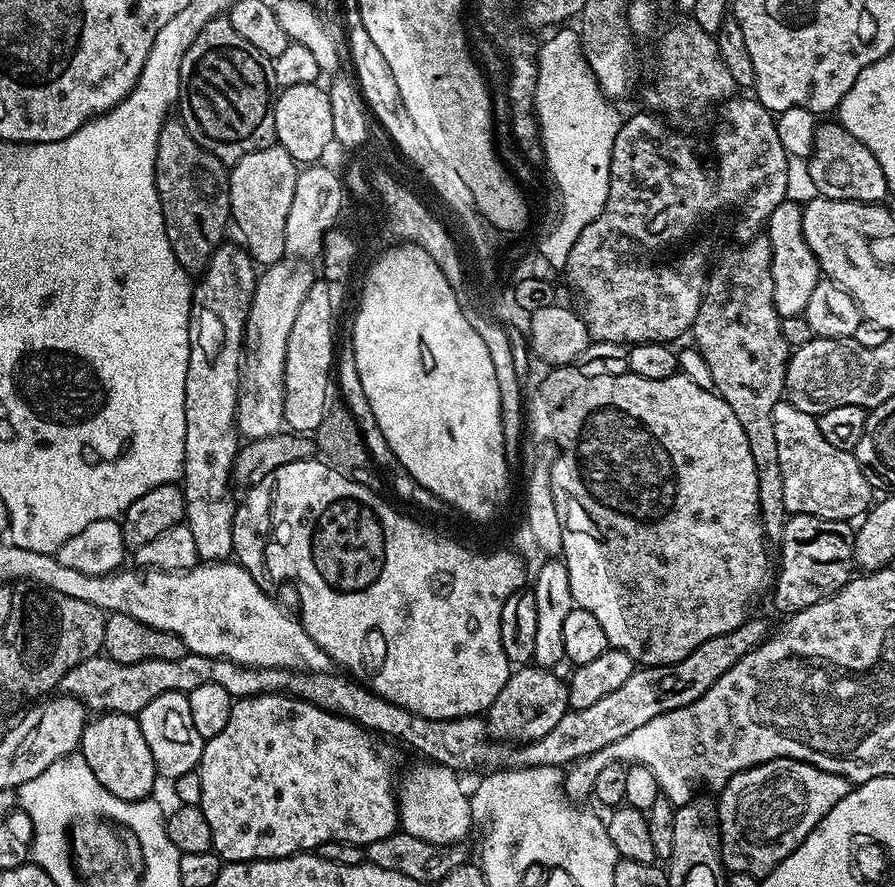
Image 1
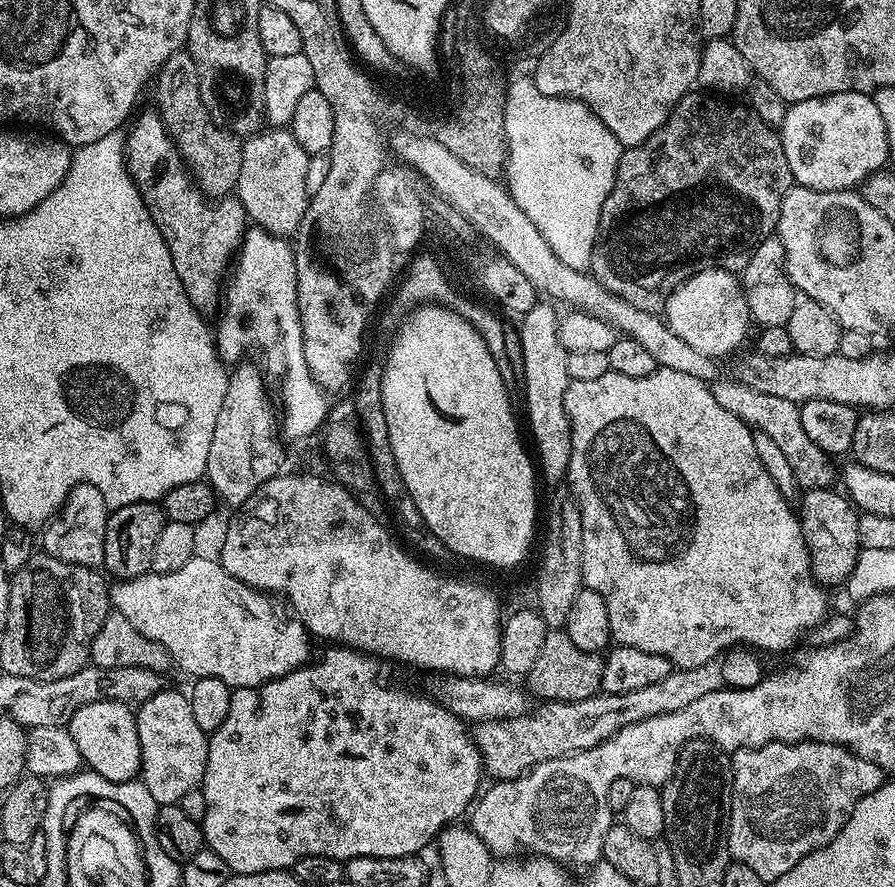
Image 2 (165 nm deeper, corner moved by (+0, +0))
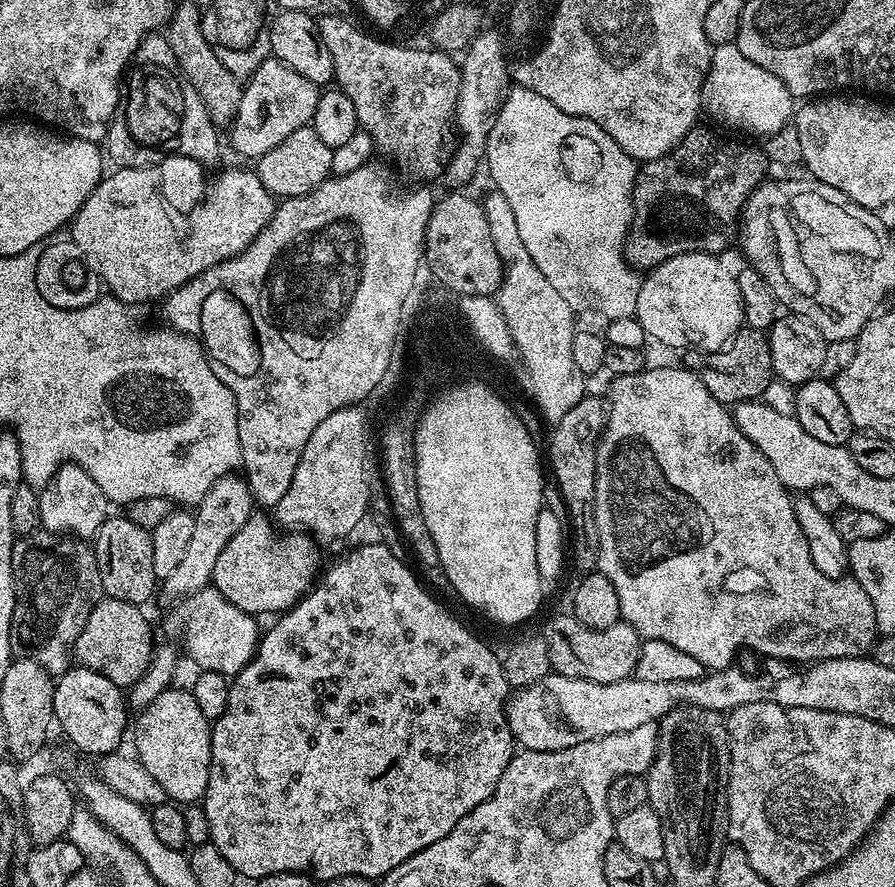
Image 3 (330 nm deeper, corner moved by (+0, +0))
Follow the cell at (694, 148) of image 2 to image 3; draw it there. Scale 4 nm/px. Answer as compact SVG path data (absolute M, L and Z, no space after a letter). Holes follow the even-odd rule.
M703 126L691 128L682 138L682 142L678 142L678 146L673 152L668 152L657 160L649 160L639 169L636 185L632 191L632 224L628 228L628 241L624 244L624 256L628 263L637 270L649 270L658 267L660 263L666 262L667 259L674 258L675 255L682 255L687 252L723 254L722 252L726 251L737 239L738 221L741 219L744 204L754 189L764 183L766 179L764 171L767 168L770 168L770 161L757 145L755 148L752 144L739 144L736 140L723 140L718 133L711 132L710 129L703 128Z

